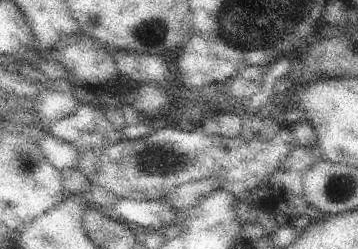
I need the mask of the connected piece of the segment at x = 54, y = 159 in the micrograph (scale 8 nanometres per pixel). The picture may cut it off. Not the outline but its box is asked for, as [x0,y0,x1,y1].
[37,132,79,172]

